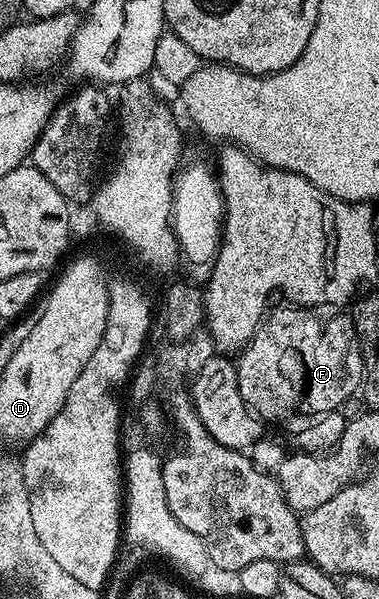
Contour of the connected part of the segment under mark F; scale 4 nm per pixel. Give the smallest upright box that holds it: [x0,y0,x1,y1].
[236,308,363,417]

